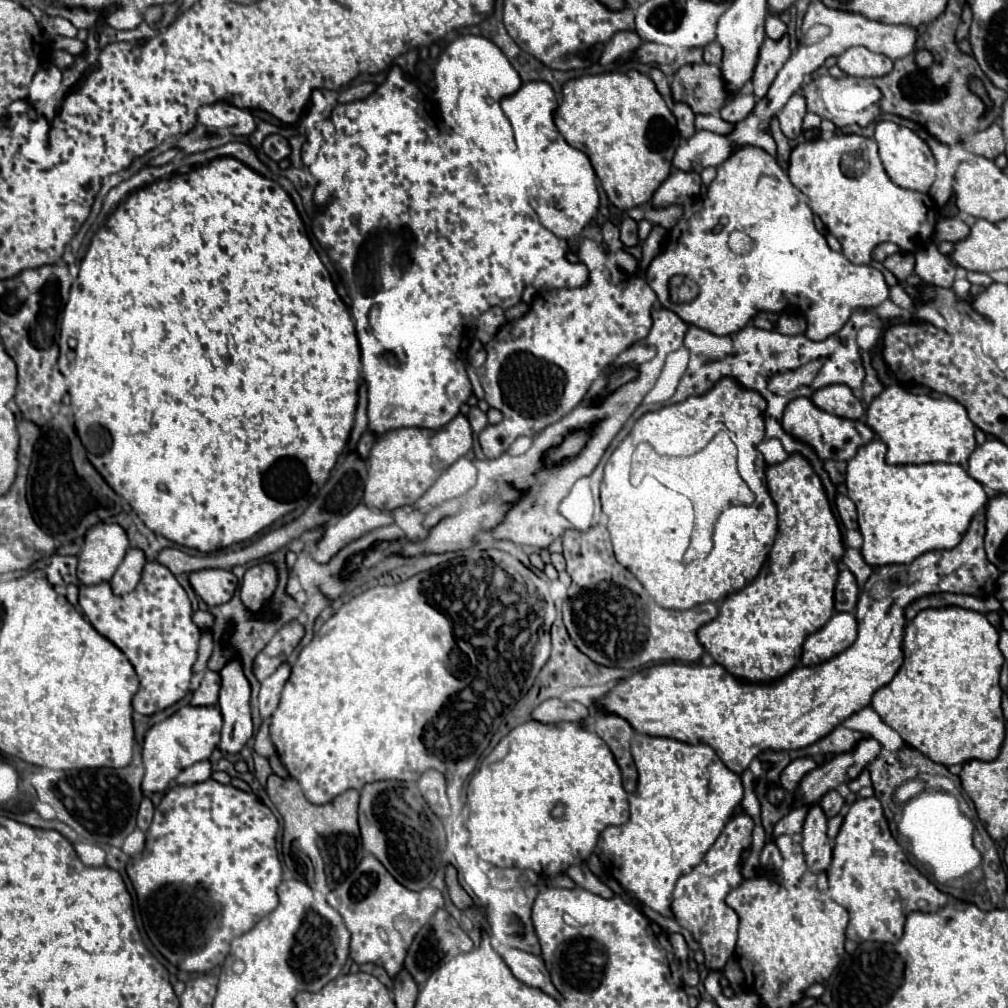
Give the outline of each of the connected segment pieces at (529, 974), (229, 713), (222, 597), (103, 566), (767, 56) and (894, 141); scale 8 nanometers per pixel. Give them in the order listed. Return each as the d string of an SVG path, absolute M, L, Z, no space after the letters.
M515 948L501 950L501 956L503 956L505 964L511 968L511 972L515 974L517 980L521 980L531 988L537 988L537 990L561 1000L559 992L555 990L555 986L549 978L549 972L547 972L547 968L545 968L545 964L539 956L523 952L523 950L515 950Z
M233 660L229 662L223 670L221 670L221 694L219 694L219 710L223 716L223 730L221 730L221 742L219 742L219 750L223 754L237 754L247 740L253 736L253 722L251 722L251 708L249 708L249 696L251 696L251 688L249 682L241 670L241 662Z
M197 570L189 574L195 594L209 606L225 604L237 590L237 576L231 570Z
M97 524L87 536L79 552L77 578L85 586L109 582L129 550L129 540L119 524Z
M789 34L781 36L779 40L765 38L765 42L759 50L759 58L757 58L753 80L751 80L753 92L757 98L763 98L767 94L771 82L775 80L775 74L781 70L781 66L787 62L789 56L791 56Z
M883 120L875 126L873 138L879 144L879 156L881 156L881 162L885 166L885 172L897 186L917 190L917 192L929 192L929 188L935 180L937 166L935 166L935 158L931 154L931 148L917 132L909 130L907 126L895 124L891 120Z

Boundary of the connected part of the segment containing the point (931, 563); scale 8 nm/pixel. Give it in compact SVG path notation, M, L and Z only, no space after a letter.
M979 510L973 516L967 534L955 548L931 550L919 556L917 560L913 560L911 564L889 564L889 566L875 568L869 580L865 582L857 602L857 614L855 614L859 624L857 640L847 650L843 650L841 654L837 654L835 658L823 664L797 666L777 680L755 684L755 682L735 678L721 664L703 666L703 664L684 664L678 661L664 662L645 668L641 672L635 672L625 682L617 684L607 696L599 700L599 706L603 712L611 712L625 718L641 734L675 738L687 744L695 744L695 742L707 744L717 752L721 762L735 774L741 774L751 764L751 760L763 750L797 750L797 748L815 744L817 740L825 738L835 726L839 726L843 720L847 720L855 712L869 706L875 690L889 684L891 678L897 674L897 670L903 664L901 646L903 646L905 608L911 602L915 602L925 594L939 594L939 592L971 594L981 598L993 596L999 570L993 564L989 564L985 556L983 536L985 536L985 510Z

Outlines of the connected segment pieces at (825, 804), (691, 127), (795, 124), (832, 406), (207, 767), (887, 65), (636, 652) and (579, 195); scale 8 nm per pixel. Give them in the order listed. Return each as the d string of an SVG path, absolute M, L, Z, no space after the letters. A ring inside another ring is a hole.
M831 790L831 792L827 792L827 794L821 798L819 806L821 806L821 810L825 812L825 816L831 818L831 816L837 816L837 814L841 812L841 808L843 808L843 798L841 798L841 794L839 794L837 790Z
M675 102L673 106L673 114L677 118L677 128L681 132L681 136L689 138L693 132L695 132L695 114L689 106L683 106L683 102Z
M793 94L789 98L789 102L781 108L779 116L777 116L783 134L789 136L789 138L799 136L805 114L807 114L807 110L805 110L805 98L801 94Z
M831 384L825 388L819 388L813 396L811 396L813 404L819 406L825 412L831 412L835 416L841 418L851 418L851 420L859 420L865 414L865 406L859 398L855 398L853 390L845 384Z
M203 760L203 762L197 762L189 768L185 768L179 776L177 776L177 784L185 784L185 786L191 786L191 784L199 784L199 782L205 782L211 778L211 762L209 760Z
M855 46L855 48L845 50L837 58L837 66L849 76L877 78L877 76L885 76L893 70L893 60L883 54L871 52L865 46Z
M603 524L587 532L567 530L563 534L563 556L573 580L563 602L563 622L577 648L593 662L609 668L637 670L647 662L697 662L703 656L705 648L697 640L697 630L717 616L719 610L713 602L697 604L689 610L661 608L641 582L615 560L609 532Z
M525 82L513 96L503 98L501 102L505 116L513 126L517 150L525 166L529 202L547 230L551 230L557 238L569 240L577 236L597 214L599 194L589 156L569 146L553 122L557 106L555 92L547 82Z

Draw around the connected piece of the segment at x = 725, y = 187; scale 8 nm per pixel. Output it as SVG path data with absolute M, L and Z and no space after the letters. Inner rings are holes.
M741 146L731 158L727 158L727 162L723 162L723 166L717 168L717 176L709 184L701 208L687 220L687 228L681 232L675 244L653 258L653 262L645 270L645 280L655 290L661 306L679 314L687 324L699 326L713 334L739 332L761 310L783 312L787 306L799 306L799 312L807 320L805 336L811 340L823 340L839 332L853 310L877 308L889 298L889 288L877 268L851 264L841 252L833 252L829 248L825 236L819 234L815 228L807 196L789 182L787 172L779 168L773 156L755 146ZM721 218L727 218L727 222L719 232L715 232L715 226ZM733 230L743 230L755 240L753 252L749 252L747 256L739 256L729 250L727 238ZM677 274L687 276L699 284L699 296L693 302L673 304L669 300L669 280Z

